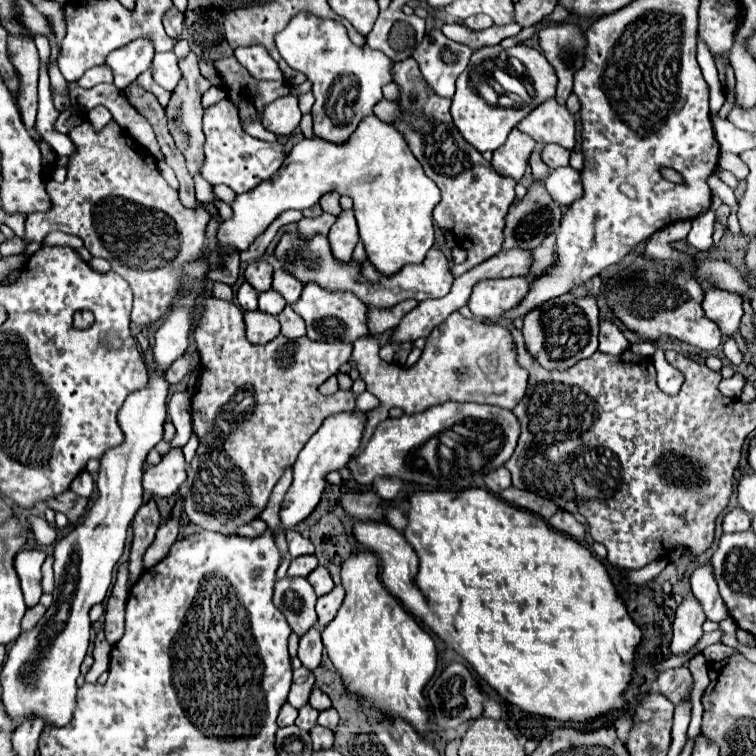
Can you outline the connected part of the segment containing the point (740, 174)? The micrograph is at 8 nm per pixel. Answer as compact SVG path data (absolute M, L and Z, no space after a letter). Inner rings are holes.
M722 152L720 160L718 160L720 168L730 170L738 180L744 180L748 176L748 166L740 160L738 154L730 154L730 152Z

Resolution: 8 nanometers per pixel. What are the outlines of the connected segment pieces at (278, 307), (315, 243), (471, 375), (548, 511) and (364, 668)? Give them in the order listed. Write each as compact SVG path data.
M274 290L262 292L258 296L258 300L260 300L260 310L266 312L266 314L272 314L272 316L278 316L286 306L286 300L280 294L276 294Z
M284 234L276 248L276 258L282 260L284 264L292 264L292 274L298 280L304 280L304 282L316 280L320 286L324 286L328 290L354 292L366 306L378 306L378 308L390 308L406 298L414 298L418 302L426 300L426 298L442 298L450 292L450 286L454 280L450 274L446 256L436 248L432 248L428 252L428 256L422 264L416 264L416 266L408 264L394 276L380 276L368 260L364 262L364 266L358 266L356 262L348 262L348 264L336 262L330 252L328 238L322 234L314 236L312 240L302 240L296 234Z
M454 312L436 326L426 340L422 356L412 368L388 364L378 356L380 344L374 336L362 336L354 344L350 364L360 372L366 382L366 390L380 400L380 408L368 412L368 426L362 438L364 446L372 436L374 428L388 418L392 406L402 408L406 414L424 412L430 406L456 400L456 402L478 402L492 404L512 410L526 392L528 372L516 360L516 344L508 328L500 324L484 324L480 320L468 320Z
M514 486L506 488L504 492L500 492L500 496L502 496L506 502L510 502L512 506L518 506L518 508L524 508L524 510L528 510L528 512L534 512L534 514L542 516L544 520L550 520L550 516L554 516L556 510L558 510L558 506L552 504L550 500L546 500L546 498L534 494L534 492L518 490L518 488L514 488Z
M370 550L354 552L346 562L342 562L340 578L342 588L346 592L344 602L336 614L336 618L322 630L322 642L328 650L328 656L334 668L340 672L346 692L360 694L368 702L372 702L380 716L394 716L408 720L420 734L430 734L428 730L428 706L422 696L424 686L436 672L436 646L432 636L414 620L412 614L404 610L404 606L384 588L378 576L378 558Z

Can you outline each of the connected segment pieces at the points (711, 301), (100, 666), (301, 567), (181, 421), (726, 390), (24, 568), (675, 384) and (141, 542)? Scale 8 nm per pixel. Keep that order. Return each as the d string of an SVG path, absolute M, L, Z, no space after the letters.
M708 290L702 308L708 318L712 318L724 336L734 336L740 328L742 318L742 296L724 290Z
M100 630L100 632L96 634L96 640L94 640L94 652L92 652L94 666L92 666L90 672L84 676L86 682L96 682L98 676L108 670L110 650L112 650L112 646L108 644L108 640L106 640L106 636L104 636L104 630Z
M314 554L310 556L298 556L290 562L290 568L288 568L288 576L308 576L314 568L318 566L318 558Z
M176 392L170 396L168 402L168 414L172 424L176 426L176 436L170 442L172 448L184 448L192 436L190 426L190 394L188 392Z
M735 373L731 378L722 379L720 382L720 392L728 398L738 398L742 394L742 388L744 388L744 376L740 373Z
M24 550L16 556L16 562L14 562L20 582L22 582L22 592L24 592L24 600L26 600L28 608L36 606L42 596L40 566L42 566L44 558L46 558L46 554L42 550Z
M656 350L656 354L652 357L654 368L656 368L657 384L662 392L666 394L678 394L684 382L684 374L680 370L676 370L672 364L668 364L664 350Z
M150 492L144 494L144 504L142 510L136 512L134 520L132 520L132 532L134 532L134 540L132 540L132 550L130 550L130 578L138 580L144 566L142 566L142 556L148 550L148 546L154 542L156 530L160 526L160 512L158 506L152 498Z

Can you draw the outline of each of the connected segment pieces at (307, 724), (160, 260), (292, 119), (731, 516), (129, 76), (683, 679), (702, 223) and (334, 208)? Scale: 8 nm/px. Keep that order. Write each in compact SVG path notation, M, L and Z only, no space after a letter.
M306 704L304 708L300 708L300 714L296 718L296 726L302 730L310 730L316 726L316 718L318 718L318 712L310 704Z
M114 120L108 126L104 126L102 132L96 132L90 122L84 122L70 132L70 138L76 144L76 154L70 158L66 182L46 184L52 210L34 212L32 216L28 216L26 236L28 240L34 240L38 244L42 244L44 236L52 230L60 230L82 238L84 246L92 256L108 260L112 272L120 274L132 286L134 290L132 322L152 324L168 312L170 302L176 296L180 264L200 256L204 248L206 224L210 222L210 212L204 208L190 210L182 206L178 192L158 172L154 156L138 142L134 142Z
M288 94L270 102L262 112L262 126L276 136L288 136L300 124L302 112L298 108L298 96Z
M742 508L730 510L722 520L724 532L744 532L750 530L750 514L746 514Z
M134 40L124 48L118 48L108 54L106 66L114 74L114 84L118 90L128 88L142 72L146 72L152 64L154 48L150 40Z
M680 666L680 668L664 670L656 682L658 682L660 694L664 694L672 704L680 704L682 698L688 696L692 688L692 674L686 666Z
M708 210L708 212L702 212L700 216L696 216L692 220L692 230L690 234L686 236L686 240L698 248L700 252L712 252L716 250L718 246L712 242L712 228L714 228L714 212Z
M328 192L328 194L324 194L324 196L320 198L320 206L322 206L324 212L334 214L334 216L338 216L338 214L342 212L342 208L340 208L340 196L338 196L336 192Z

